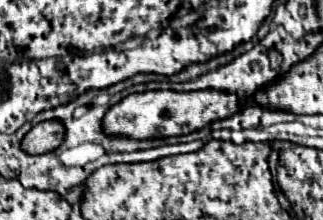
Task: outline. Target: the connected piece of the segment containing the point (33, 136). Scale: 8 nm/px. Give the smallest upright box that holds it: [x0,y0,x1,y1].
[22,120,64,154]

